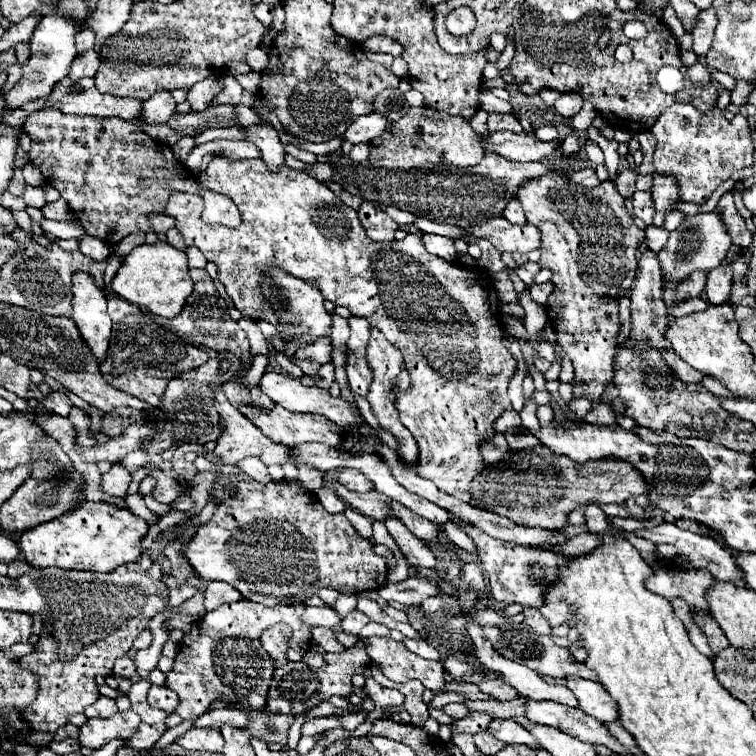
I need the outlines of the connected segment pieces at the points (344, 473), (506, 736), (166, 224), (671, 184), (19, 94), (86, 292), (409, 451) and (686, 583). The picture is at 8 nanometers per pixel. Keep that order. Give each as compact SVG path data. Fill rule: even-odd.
M344 468L338 472L338 482L344 484L348 490L354 490L354 492L370 492L374 486L372 482L368 482L358 470L354 468Z
M494 718L488 726L488 734L502 740L504 744L530 744L532 748L542 748L534 740L534 736L524 726L520 726L516 720L498 720L498 718Z
M150 214L150 222L154 226L154 232L168 232L170 228L174 228L174 218L166 216L166 214Z
M654 174L654 186L652 186L652 198L656 212L668 212L672 204L678 202L678 186L676 180L670 176Z
M46 14L42 16L38 28L34 30L32 38L30 38L30 60L22 66L22 78L16 82L16 86L4 96L8 108L20 108L24 106L28 100L34 98L46 98L54 84L60 82L62 78L68 76L70 70L70 62L78 56L78 50L74 46L74 36L76 32L80 32L84 26L68 22L62 14Z
M84 272L72 276L72 320L76 322L80 336L86 340L98 362L104 360L110 342L112 320L106 312L106 298L102 290L96 286L94 278Z
M372 328L372 336L370 336L370 342L368 342L368 362L370 362L370 368L374 370L374 380L370 384L370 392L366 396L366 400L370 402L372 406L372 412L376 414L378 422L382 428L388 428L398 440L400 440L400 456L406 460L406 462L416 462L416 454L418 454L418 446L416 446L416 440L412 438L412 434L408 430L404 430L400 418L398 418L398 410L394 408L394 402L388 398L390 392L394 388L402 388L406 390L410 386L410 376L408 376L408 370L404 366L404 360L402 360L402 354L396 346L392 346L378 330Z
M666 564L664 568L656 568L654 576L646 582L648 590L654 594L660 594L668 600L680 596L690 604L690 610L694 608L708 610L708 604L704 600L706 588L714 582L712 574L706 570L698 570L698 574L686 574L674 564Z

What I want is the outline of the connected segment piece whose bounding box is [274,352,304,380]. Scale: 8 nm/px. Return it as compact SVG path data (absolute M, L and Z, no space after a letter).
M276 352L274 355L277 364L280 365L285 374L287 374L291 378L298 380L300 380L304 376L302 370L293 362L291 362L284 354Z

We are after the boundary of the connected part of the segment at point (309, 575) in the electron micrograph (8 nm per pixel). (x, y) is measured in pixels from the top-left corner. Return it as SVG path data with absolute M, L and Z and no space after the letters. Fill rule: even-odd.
M242 480L236 484L236 494L226 498L214 512L208 524L202 524L186 544L184 552L188 564L198 578L206 582L228 582L240 590L242 598L264 604L302 604L320 588L334 588L340 594L360 594L362 590L378 590L386 584L388 566L382 556L374 552L370 540L364 540L344 514L328 514L320 502L298 482L270 482L258 484Z

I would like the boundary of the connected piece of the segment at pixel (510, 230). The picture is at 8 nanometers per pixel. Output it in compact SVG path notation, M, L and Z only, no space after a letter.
M490 218L484 224L466 228L466 232L474 238L486 238L490 240L496 250L500 252L520 252L520 254L528 254L532 250L540 248L540 230L532 224L512 224L506 218Z

